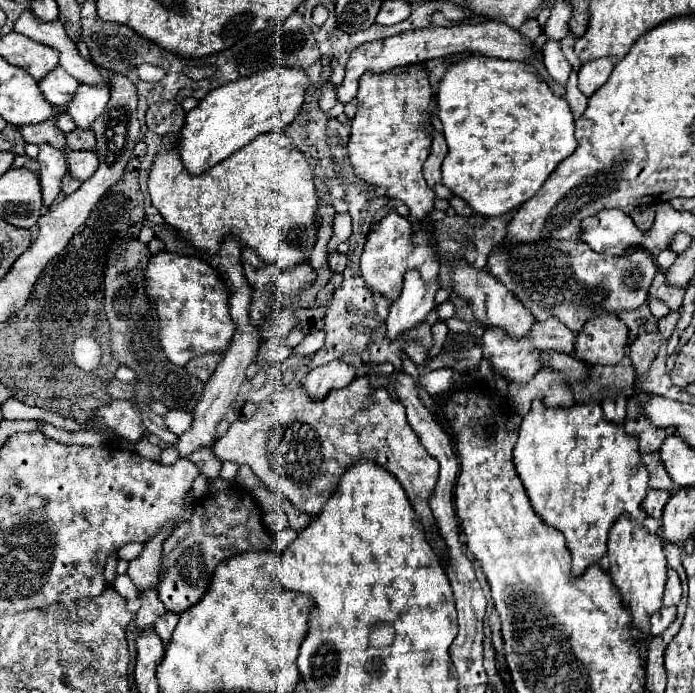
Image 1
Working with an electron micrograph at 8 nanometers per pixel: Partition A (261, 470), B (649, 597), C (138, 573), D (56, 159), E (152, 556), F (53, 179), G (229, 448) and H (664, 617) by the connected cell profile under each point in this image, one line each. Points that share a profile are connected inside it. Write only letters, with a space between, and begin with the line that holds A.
A G
B
C E
D F
H

